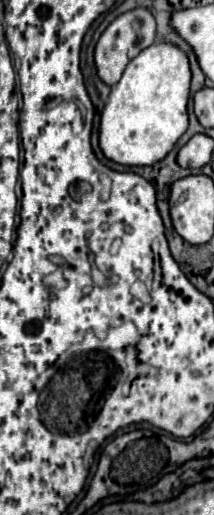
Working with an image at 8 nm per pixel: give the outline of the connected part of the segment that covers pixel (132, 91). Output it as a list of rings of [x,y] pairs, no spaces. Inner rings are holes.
[[[172,42],[152,44],[130,60],[100,118],[100,148],[106,158],[124,166],[162,162],[188,130],[192,70],[188,54]]]

